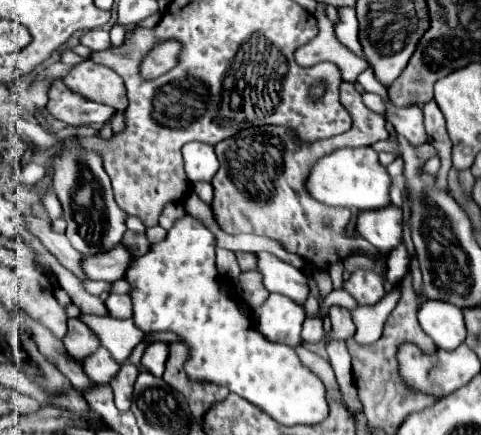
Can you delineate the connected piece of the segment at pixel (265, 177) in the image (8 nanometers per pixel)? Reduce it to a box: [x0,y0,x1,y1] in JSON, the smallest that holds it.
[212,103,388,269]

